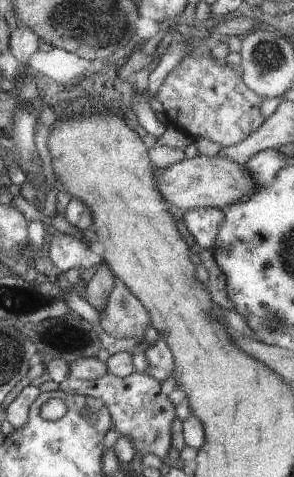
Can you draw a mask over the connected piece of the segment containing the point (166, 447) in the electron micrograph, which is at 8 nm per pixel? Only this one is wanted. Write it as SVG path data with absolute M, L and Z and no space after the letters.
M133 371L127 377L105 374L94 380L67 378L59 385L60 390L69 395L89 395L101 399L113 419L113 427L119 438L127 438L137 454L148 453L164 460L172 449L172 426L176 419L176 405L171 403L167 393L161 389L162 383L145 372Z

